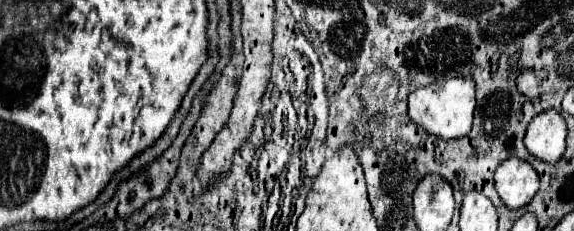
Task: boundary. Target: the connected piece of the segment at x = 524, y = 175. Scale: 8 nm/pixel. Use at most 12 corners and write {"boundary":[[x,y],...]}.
{"boundary":[[509,157],[495,171],[495,189],[511,209],[539,189],[529,161]]}

